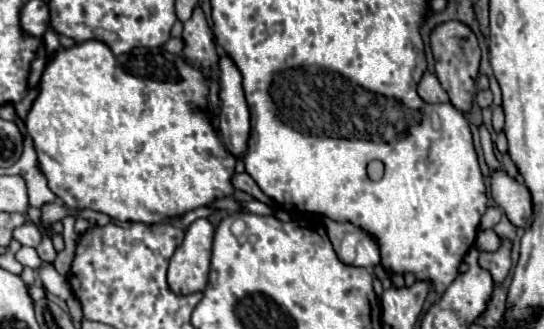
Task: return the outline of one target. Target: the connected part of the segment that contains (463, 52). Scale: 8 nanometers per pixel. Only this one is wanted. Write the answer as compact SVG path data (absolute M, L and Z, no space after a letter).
M448 21L448 23L438 25L432 31L430 45L432 45L434 59L436 59L436 75L442 83L442 87L446 89L446 93L450 95L450 103L458 111L470 113L474 91L476 91L478 67L480 67L480 45L478 45L476 35L462 21Z

